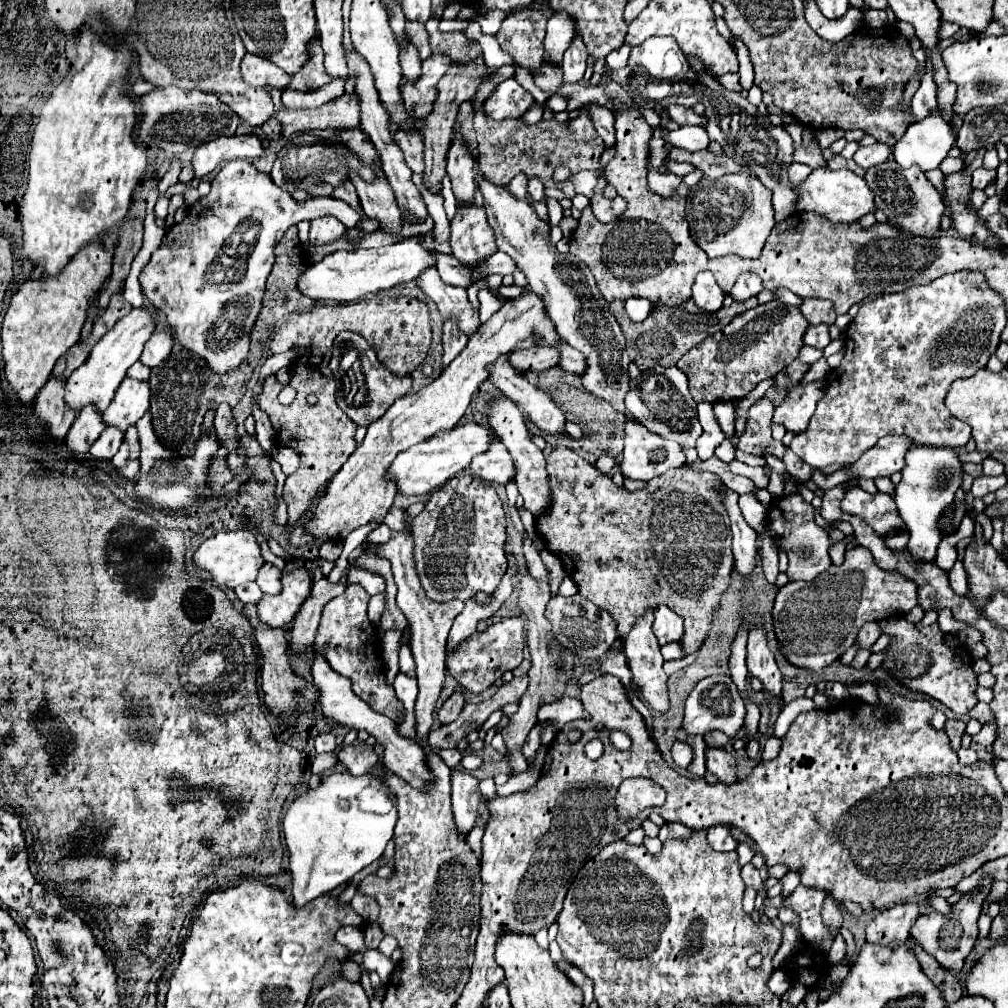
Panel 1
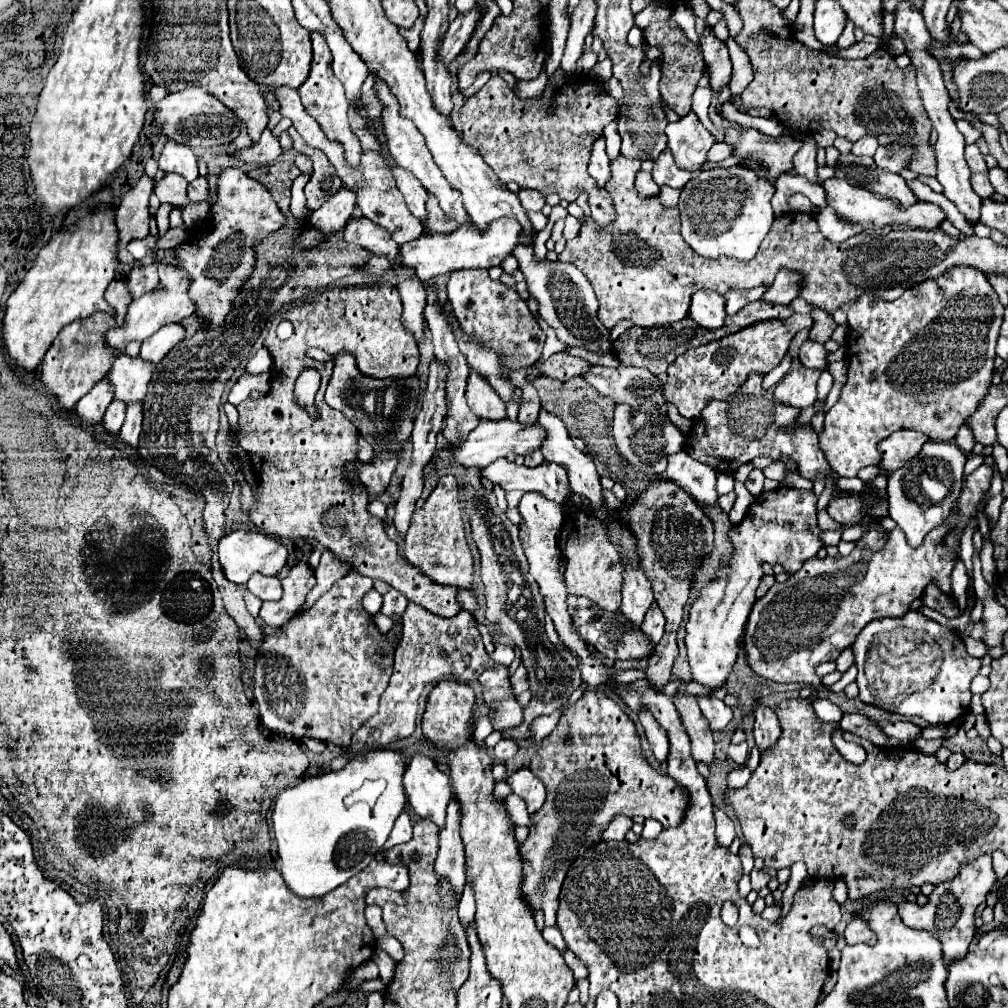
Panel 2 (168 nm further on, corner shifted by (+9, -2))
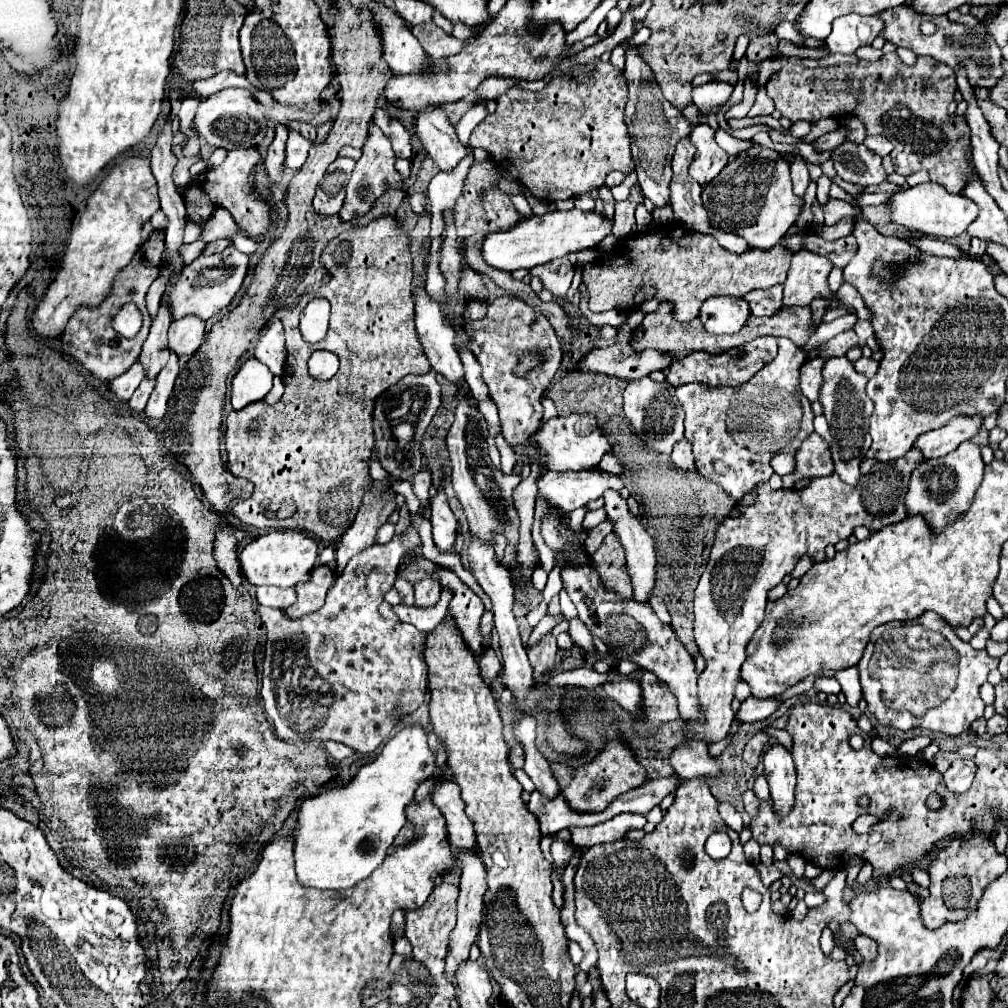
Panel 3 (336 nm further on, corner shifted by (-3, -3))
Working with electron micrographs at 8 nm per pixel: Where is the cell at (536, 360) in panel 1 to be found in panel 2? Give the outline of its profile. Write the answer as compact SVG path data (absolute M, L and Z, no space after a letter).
M564 351L564 355L562 353L556 353L548 361L544 361L544 363L536 363L536 367L546 377L552 377L552 379L558 379L558 381L568 381L572 377L578 377L578 375L588 373L592 365L586 359L572 357L570 353Z

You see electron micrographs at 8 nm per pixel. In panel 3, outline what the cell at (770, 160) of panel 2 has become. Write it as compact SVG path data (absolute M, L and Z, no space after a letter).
M838 128L836 132L828 132L828 134L820 136L820 138L816 138L814 140L814 148L820 150L820 152L824 152L824 150L836 148L842 142L844 142L844 128Z

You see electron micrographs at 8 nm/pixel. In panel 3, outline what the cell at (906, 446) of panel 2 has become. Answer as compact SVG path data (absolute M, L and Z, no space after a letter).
M956 416L954 420L950 420L950 424L942 426L940 430L932 430L922 434L914 448L918 448L924 458L940 458L952 450L958 448L960 442L970 440L982 426L982 418L978 416Z

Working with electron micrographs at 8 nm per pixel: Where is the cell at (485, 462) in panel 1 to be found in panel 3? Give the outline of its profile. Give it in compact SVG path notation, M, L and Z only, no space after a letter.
M544 472L544 476L538 478L538 494L544 496L554 508L560 508L562 512L570 514L576 508L586 506L590 500L596 500L602 496L606 488L622 490L624 483L614 474L606 472Z

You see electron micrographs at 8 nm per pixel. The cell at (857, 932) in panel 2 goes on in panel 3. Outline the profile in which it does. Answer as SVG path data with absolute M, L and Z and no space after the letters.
M856 936L856 950L860 952L860 956L864 958L864 960L872 960L872 958L876 958L876 942L872 940L872 938L868 938L868 936Z

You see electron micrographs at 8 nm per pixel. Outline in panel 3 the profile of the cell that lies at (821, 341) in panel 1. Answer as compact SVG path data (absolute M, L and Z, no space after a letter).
M846 356L828 358L822 368L822 376L824 376L824 386L820 390L820 402L824 406L824 416L828 420L830 432L834 436L834 442L830 448L832 460L834 460L834 472L846 484L856 486L860 480L860 462L866 456L872 442L868 434L868 418L872 414L872 402L864 392L868 378L860 376L854 370L854 364Z

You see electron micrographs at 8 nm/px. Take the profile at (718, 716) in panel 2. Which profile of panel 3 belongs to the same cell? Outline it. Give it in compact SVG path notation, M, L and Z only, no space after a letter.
M754 696L746 698L736 712L736 722L756 722L768 718L778 708L776 700L756 700Z

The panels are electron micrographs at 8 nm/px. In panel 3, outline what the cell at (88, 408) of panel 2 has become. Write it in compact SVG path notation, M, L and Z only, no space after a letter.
M136 362L136 364L132 364L130 370L126 370L122 376L118 376L116 380L112 380L110 392L112 392L120 402L126 404L142 380L144 380L144 370L142 370L140 364Z

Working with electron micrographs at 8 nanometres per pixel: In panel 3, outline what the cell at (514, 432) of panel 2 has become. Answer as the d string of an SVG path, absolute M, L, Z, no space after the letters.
M572 414L572 416L556 416L548 422L540 424L540 432L534 436L536 444L540 444L540 452L548 460L548 470L588 470L596 468L604 452L612 452L610 442L602 434L596 418L592 414Z

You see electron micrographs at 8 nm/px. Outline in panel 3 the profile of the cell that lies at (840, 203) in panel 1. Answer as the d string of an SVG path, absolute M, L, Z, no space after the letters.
M934 182L918 184L914 188L904 188L892 194L892 198L884 206L888 208L888 214L894 220L894 224L936 238L952 238L966 232L968 224L978 216L978 208L972 200L964 198L962 194L948 194L940 184Z

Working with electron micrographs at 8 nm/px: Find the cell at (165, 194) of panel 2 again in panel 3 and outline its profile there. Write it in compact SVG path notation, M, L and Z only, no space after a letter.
M124 158L112 168L88 198L86 210L74 226L70 244L62 256L62 266L32 314L32 326L38 336L58 338L76 308L96 308L108 298L116 274L130 264L134 252L138 252L142 244L140 230L144 222L148 222L158 208L158 186L146 158Z

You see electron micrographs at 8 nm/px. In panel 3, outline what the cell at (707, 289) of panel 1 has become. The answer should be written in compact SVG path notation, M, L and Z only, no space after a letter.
M712 296L700 308L700 320L710 334L736 334L748 316L748 302L734 296Z

